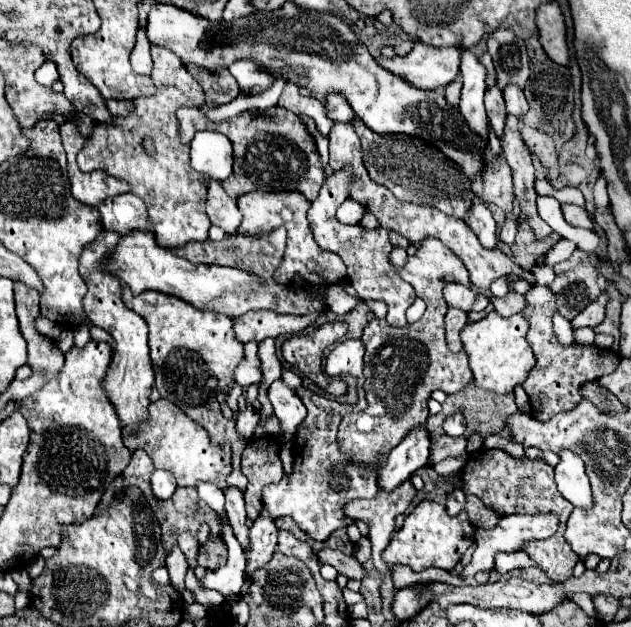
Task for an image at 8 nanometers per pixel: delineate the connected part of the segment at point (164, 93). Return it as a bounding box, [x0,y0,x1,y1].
[78,46,210,248]

